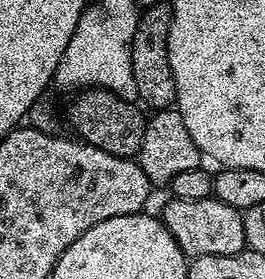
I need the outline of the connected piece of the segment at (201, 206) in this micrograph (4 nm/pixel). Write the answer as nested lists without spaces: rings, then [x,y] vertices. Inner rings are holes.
[[[213,195],[191,201],[174,197],[163,207],[160,220],[190,259],[204,255],[236,255],[247,248],[242,213],[228,207],[228,203],[220,203]]]

